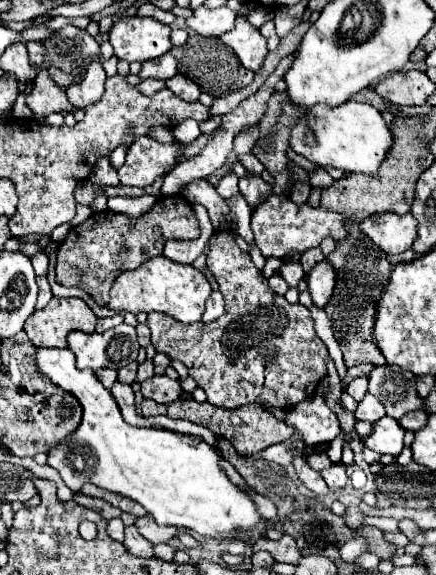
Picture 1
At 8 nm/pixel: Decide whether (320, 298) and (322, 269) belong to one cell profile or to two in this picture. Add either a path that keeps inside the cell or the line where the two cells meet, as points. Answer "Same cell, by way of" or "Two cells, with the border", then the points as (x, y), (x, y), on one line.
Same cell, by way of (315, 283)

